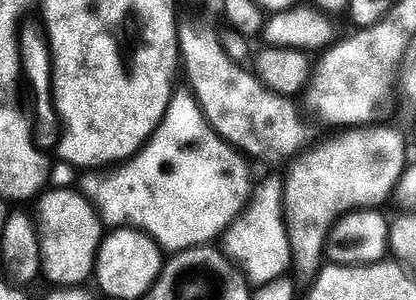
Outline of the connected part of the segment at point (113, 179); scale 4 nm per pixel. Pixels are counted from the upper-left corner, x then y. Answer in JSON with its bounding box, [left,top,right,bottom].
[80,88,256,252]

